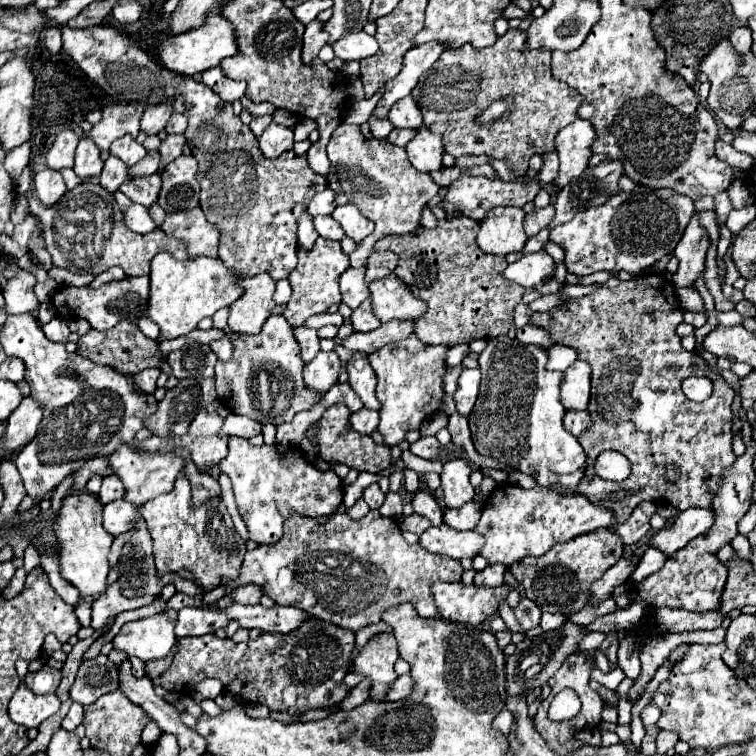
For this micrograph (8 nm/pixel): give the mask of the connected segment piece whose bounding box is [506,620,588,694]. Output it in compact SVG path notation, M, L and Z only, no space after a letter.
M566 620L562 628L542 632L536 638L526 638L524 648L522 648L522 642L516 644L516 652L512 656L508 656L508 662L506 662L508 694L528 694L530 690L540 688L544 682L548 682L550 676L558 670L558 664L562 664L570 654L574 654L578 650L578 644L586 634L588 634L586 626Z

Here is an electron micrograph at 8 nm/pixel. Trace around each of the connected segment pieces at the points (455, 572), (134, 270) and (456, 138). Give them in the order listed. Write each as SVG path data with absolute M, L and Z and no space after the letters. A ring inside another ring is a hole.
M370 510L370 512L368 512L364 518L360 518L360 520L350 518L348 512L336 512L336 514L332 514L332 518L328 518L328 522L324 522L324 524L320 524L316 518L310 518L310 516L292 514L292 516L286 518L286 522L284 522L284 536L280 538L280 542L270 544L270 546L258 546L258 548L246 552L238 578L236 578L236 580L226 580L226 578L224 578L222 584L226 584L226 586L256 584L256 586L260 586L260 588L264 590L266 596L270 596L270 598L272 598L274 602L278 602L278 604L292 604L292 606L298 606L298 608L302 608L302 610L314 614L318 620L332 622L332 624L336 624L336 626L342 626L342 628L346 628L346 630L356 632L356 630L360 630L360 628L364 628L364 626L368 626L368 624L380 622L380 620L382 620L382 614L384 614L388 608L396 608L396 606L400 606L400 604L412 604L420 618L440 618L440 610L438 610L438 606L436 606L436 602L434 602L434 596L432 596L432 584L436 584L436 582L460 582L460 576L462 576L462 566L460 566L458 560L448 558L448 556L440 556L440 554L432 554L432 552L428 552L426 548L422 548L420 544L408 544L408 542L404 540L404 536L402 536L402 530L398 528L398 524L396 524L392 518L384 518L378 510Z
M82 182L68 190L56 204L56 216L52 226L44 228L46 250L52 256L52 264L66 268L74 274L100 274L110 266L122 266L128 276L142 276L150 270L150 260L160 252L170 252L176 258L188 258L188 248L182 240L174 240L160 228L150 234L136 234L124 224L124 214L102 184Z
M510 28L498 38L494 46L474 50L462 46L458 50L444 50L430 68L430 74L418 82L412 90L424 124L432 132L444 136L444 148L452 156L462 154L488 154L492 158L510 160L516 176L524 176L532 154L546 154L554 150L554 136L562 128L578 118L582 96L566 82L558 82L550 74L550 52L530 50L526 46L526 34ZM512 94L514 108L494 128L480 128L474 118L492 100Z

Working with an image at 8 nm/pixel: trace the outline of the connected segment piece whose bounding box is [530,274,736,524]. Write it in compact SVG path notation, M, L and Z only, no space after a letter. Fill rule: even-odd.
M640 274L626 282L620 282L616 290L610 290L600 284L594 284L594 288L596 290L592 294L582 298L568 298L554 310L534 312L530 320L530 324L546 328L556 344L566 344L576 348L578 358L590 362L592 366L592 396L588 410L594 418L594 426L578 438L588 456L586 472L578 484L578 492L584 494L594 504L618 510L618 514L622 514L622 518L618 518L618 524L626 522L634 506L642 500L660 502L664 498L664 502L676 506L678 510L688 510L692 506L698 508L710 506L714 494L718 492L722 472L736 460L732 449L732 410L730 410L734 400L734 390L726 384L720 374L708 370L700 354L686 352L682 348L682 338L676 334L676 326L682 322L684 310L678 304L674 284L666 276ZM688 376L708 376L714 382L714 392L708 400L696 404L684 396L680 384ZM604 450L616 450L630 460L632 474L624 482L608 482L594 472L594 462L598 454ZM668 462L674 462L680 468L680 478L676 484L668 484L664 480L664 464ZM618 490L632 490L634 494L624 502L610 502L608 494Z

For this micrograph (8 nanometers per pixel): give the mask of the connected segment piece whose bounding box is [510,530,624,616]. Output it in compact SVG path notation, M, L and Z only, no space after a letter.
M594 530L574 540L550 548L542 556L526 556L510 566L514 578L524 586L526 598L536 602L542 612L560 612L570 616L590 602L590 586L614 566L622 556L624 544L612 530Z

